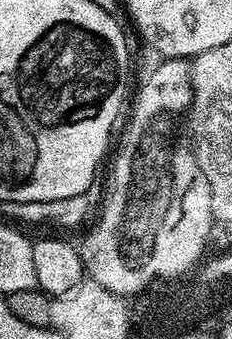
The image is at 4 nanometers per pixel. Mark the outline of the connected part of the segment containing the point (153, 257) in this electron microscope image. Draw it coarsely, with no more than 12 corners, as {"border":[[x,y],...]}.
{"border":[[192,68],[144,79],[79,248],[139,296],[201,262],[210,185],[180,118]]}

